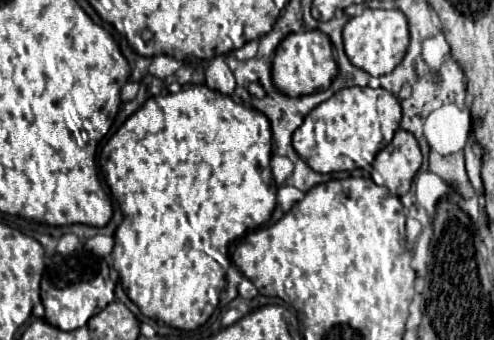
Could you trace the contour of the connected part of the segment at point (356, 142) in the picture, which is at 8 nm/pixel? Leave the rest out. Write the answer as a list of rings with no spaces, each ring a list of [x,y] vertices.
[[[343,88],[313,108],[293,134],[293,148],[317,172],[369,170],[375,154],[395,136],[401,122],[401,102],[385,88]]]

